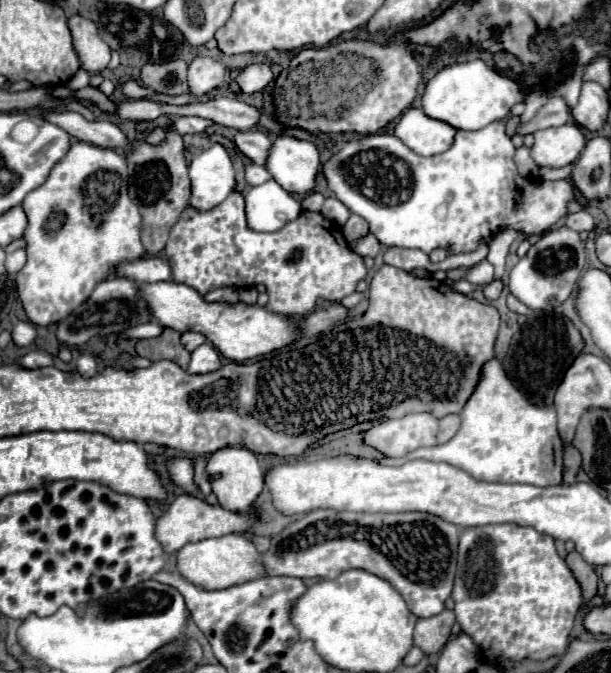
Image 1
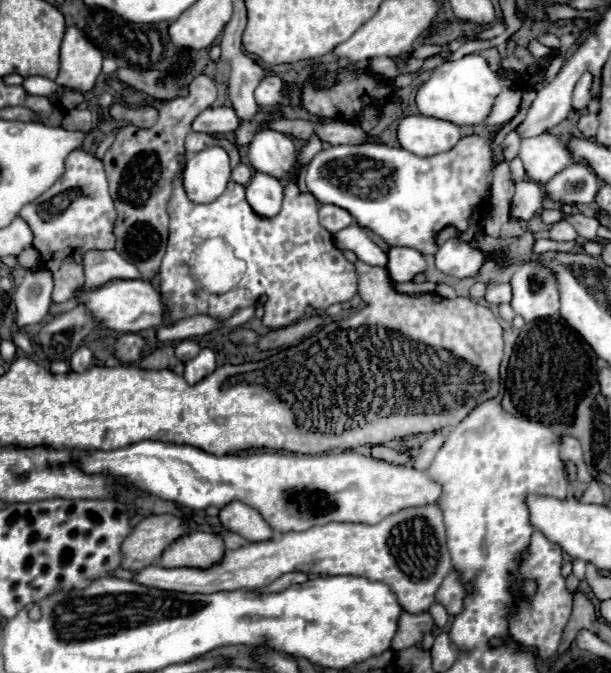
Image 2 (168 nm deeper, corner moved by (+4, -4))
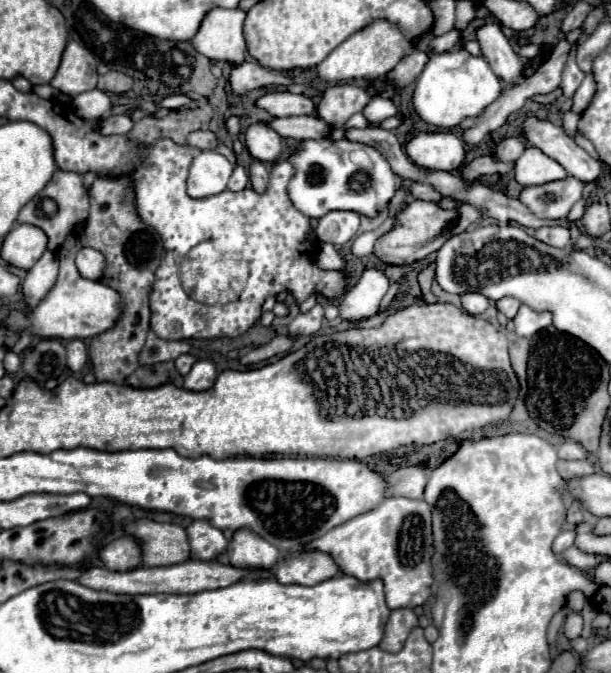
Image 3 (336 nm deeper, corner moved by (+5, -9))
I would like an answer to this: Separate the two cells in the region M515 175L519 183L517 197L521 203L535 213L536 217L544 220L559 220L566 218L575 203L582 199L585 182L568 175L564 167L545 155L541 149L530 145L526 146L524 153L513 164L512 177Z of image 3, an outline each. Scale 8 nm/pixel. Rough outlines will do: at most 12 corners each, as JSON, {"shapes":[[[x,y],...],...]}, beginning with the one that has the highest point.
{"shapes":[[[530,145],[513,164],[519,188],[568,177],[541,149]],[[568,175],[519,189],[544,220],[566,218],[585,182]]]}

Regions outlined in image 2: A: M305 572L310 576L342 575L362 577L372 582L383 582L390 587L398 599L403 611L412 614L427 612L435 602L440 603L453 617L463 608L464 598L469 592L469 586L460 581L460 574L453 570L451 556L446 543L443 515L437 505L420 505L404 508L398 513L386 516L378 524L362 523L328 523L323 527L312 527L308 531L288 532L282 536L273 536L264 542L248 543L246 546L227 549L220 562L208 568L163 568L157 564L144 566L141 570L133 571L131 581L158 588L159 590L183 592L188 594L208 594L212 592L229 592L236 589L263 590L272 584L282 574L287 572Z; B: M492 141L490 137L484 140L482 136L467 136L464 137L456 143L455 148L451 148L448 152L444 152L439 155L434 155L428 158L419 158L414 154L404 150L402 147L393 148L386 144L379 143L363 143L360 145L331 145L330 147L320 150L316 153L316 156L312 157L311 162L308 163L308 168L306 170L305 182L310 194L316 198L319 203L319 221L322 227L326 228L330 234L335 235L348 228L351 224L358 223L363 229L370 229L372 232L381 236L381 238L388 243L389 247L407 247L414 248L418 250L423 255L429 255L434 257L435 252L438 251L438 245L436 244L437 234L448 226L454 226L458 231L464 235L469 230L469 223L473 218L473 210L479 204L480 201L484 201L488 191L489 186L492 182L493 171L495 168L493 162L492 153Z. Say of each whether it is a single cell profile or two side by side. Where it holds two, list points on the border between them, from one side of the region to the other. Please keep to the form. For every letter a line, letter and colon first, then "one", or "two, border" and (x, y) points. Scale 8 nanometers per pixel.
A: two, border (452, 570), (437, 587), (434, 595), (436, 601)
B: two, border (319, 205), (321, 203), (339, 205), (353, 217), (355, 222)

